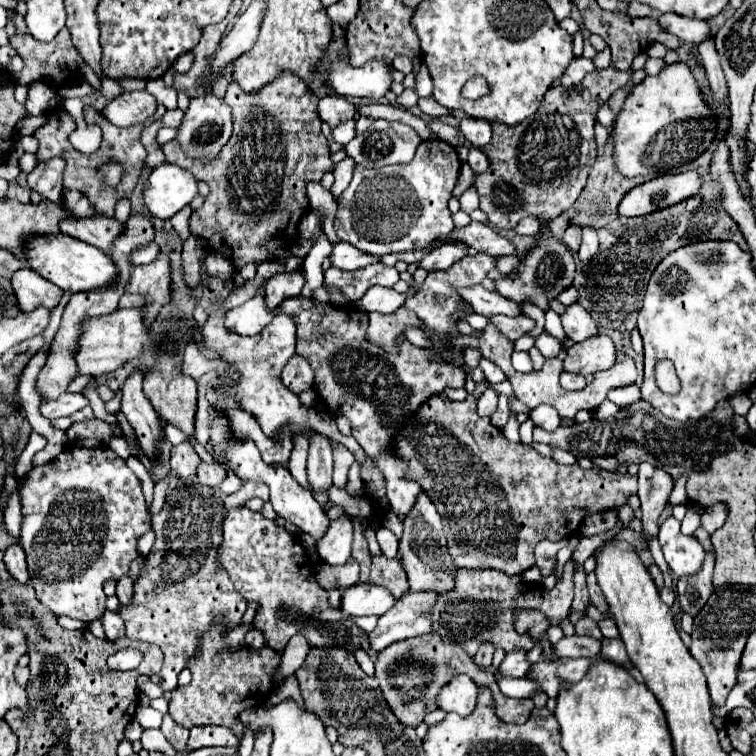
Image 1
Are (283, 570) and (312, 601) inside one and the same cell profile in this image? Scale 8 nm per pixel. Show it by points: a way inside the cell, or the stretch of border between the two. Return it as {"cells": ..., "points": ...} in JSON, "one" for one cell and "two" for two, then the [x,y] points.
{"cells":"one","points":[[293,586]]}

